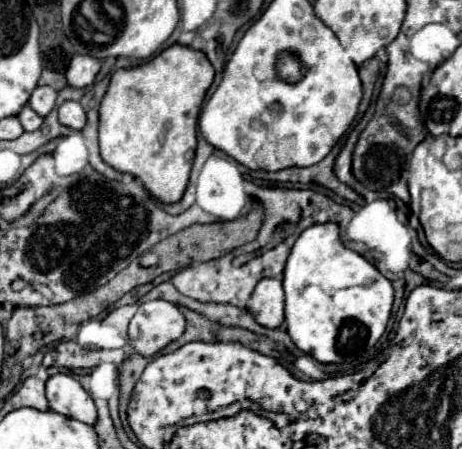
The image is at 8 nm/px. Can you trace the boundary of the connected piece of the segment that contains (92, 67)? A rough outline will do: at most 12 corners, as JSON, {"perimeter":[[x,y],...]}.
{"perimeter":[[75,55],[65,73],[69,87],[91,87],[101,61]]}

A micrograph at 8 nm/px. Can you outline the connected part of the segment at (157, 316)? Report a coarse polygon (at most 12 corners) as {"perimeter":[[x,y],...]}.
{"perimeter":[[141,303],[129,323],[139,355],[155,357],[185,331],[175,303]]}

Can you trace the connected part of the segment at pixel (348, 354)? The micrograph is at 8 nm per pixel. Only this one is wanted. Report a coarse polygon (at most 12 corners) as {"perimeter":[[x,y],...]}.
{"perimeter":[[299,235],[283,271],[291,341],[355,361],[391,317],[391,281],[339,241]]}

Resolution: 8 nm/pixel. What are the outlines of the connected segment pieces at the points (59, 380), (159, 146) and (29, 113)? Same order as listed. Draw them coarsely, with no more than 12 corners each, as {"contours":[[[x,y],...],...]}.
{"contours":[[[71,375],[47,381],[49,409],[95,425],[89,393]],[[173,45],[115,71],[107,165],[181,201],[213,67]],[[25,107],[19,117],[25,131],[37,131],[43,117],[31,107]]]}

